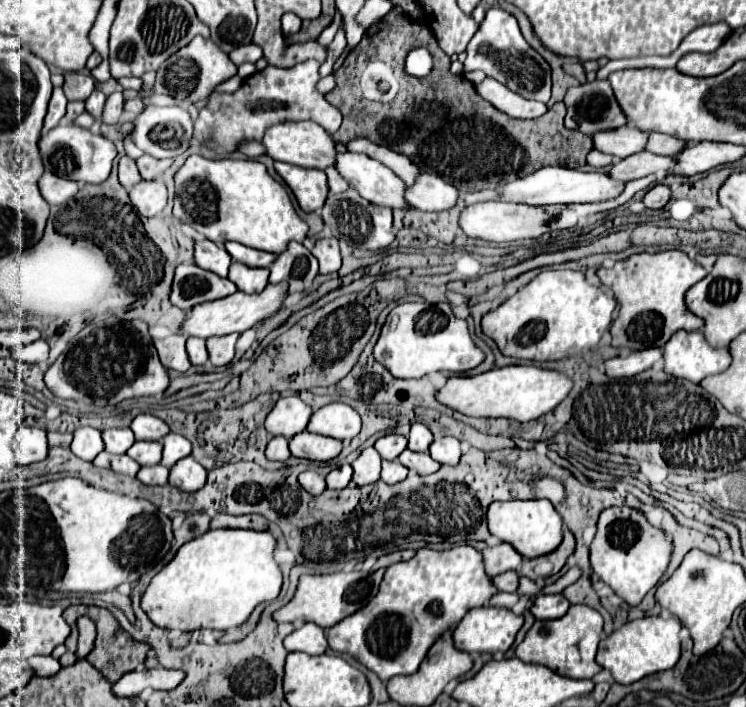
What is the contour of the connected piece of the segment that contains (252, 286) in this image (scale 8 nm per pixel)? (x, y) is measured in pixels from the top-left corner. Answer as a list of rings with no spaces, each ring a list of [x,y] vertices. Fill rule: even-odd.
[[[233,262],[229,268],[229,280],[235,282],[235,286],[245,294],[261,292],[267,286],[267,278],[269,278],[267,268],[251,268],[239,262]]]

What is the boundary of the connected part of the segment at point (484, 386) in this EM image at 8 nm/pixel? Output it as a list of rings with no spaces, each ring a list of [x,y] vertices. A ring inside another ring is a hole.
[[[505,366],[493,368],[477,376],[451,376],[435,398],[439,404],[475,418],[509,418],[515,422],[535,420],[553,410],[571,390],[571,380],[565,374],[537,366]]]

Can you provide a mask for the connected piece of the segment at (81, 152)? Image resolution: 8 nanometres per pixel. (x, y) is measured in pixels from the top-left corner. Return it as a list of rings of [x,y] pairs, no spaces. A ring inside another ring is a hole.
[[[75,124],[55,126],[39,140],[39,148],[41,148],[45,170],[67,180],[89,182],[89,184],[101,184],[103,180],[107,180],[113,158],[117,156],[117,150],[111,140],[107,140],[101,134],[91,134],[87,128],[81,128]]]

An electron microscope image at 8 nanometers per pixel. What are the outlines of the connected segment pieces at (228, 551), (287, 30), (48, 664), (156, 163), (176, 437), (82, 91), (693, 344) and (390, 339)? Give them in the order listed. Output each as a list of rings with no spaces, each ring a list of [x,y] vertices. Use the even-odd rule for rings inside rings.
[[[207,530],[203,536],[183,544],[175,558],[153,576],[141,596],[141,608],[155,626],[165,630],[239,628],[257,604],[279,596],[283,578],[273,560],[273,550],[275,538],[267,530]]]
[[[285,14],[283,16],[283,34],[295,34],[301,28],[301,18],[297,14]]]
[[[33,656],[29,660],[31,668],[35,670],[37,676],[53,676],[59,672],[59,662],[53,658],[53,656]]]
[[[141,156],[137,160],[137,166],[139,166],[139,172],[145,180],[155,180],[157,176],[161,176],[169,166],[171,166],[173,160],[155,160],[151,156]]]
[[[169,432],[161,442],[163,442],[163,460],[161,460],[161,464],[167,466],[167,468],[171,468],[175,462],[179,462],[181,458],[191,454],[191,442],[181,434]]]
[[[65,72],[63,78],[65,78],[63,92],[67,100],[87,100],[95,88],[93,76],[83,74],[83,72]]]
[[[699,330],[675,332],[663,346],[665,372],[689,382],[699,382],[705,376],[719,374],[729,368],[729,348],[711,348]]]
[[[447,302],[427,304],[399,304],[395,306],[373,346],[373,358],[383,364],[395,378],[421,378],[429,372],[467,372],[479,366],[485,354],[473,344],[467,322],[453,316],[451,306]]]

